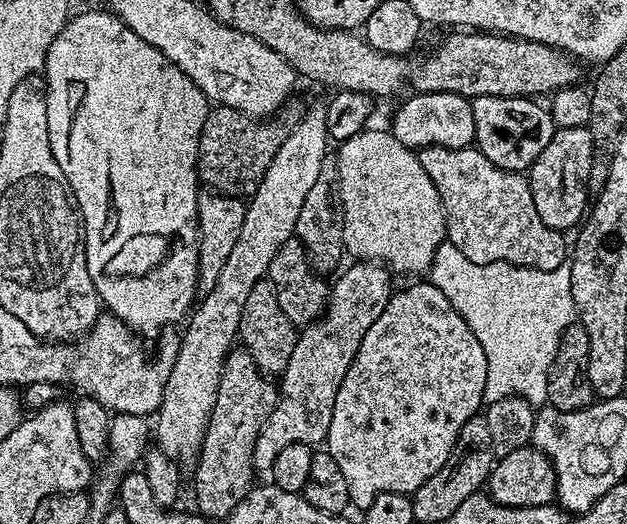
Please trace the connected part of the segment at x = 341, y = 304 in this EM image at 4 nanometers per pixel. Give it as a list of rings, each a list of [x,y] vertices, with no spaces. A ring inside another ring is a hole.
[[[347,266],[337,276],[339,279],[334,287],[332,283],[324,314],[301,328],[292,357],[288,357],[288,365],[280,376],[278,403],[256,437],[255,472],[273,472],[276,457],[280,457],[287,445],[318,445],[325,440],[340,381],[344,381],[344,373],[348,373],[348,365],[352,365],[360,349],[360,341],[364,341],[364,333],[368,333],[368,329],[372,329],[372,321],[384,313],[384,305],[392,294],[391,276],[381,266],[370,266],[374,267]]]

